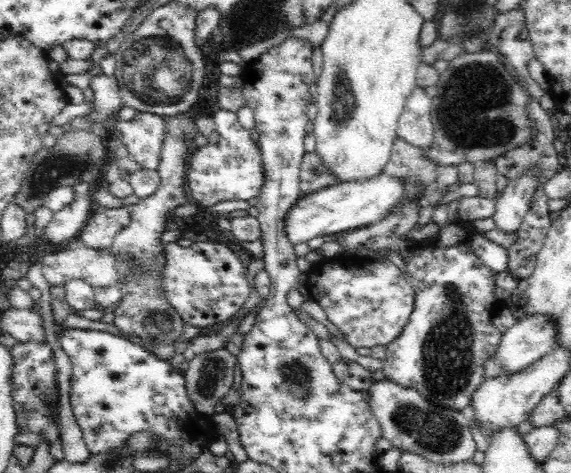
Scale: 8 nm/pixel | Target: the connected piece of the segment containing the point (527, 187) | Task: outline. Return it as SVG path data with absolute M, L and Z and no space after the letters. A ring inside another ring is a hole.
M525 171L517 178L509 179L503 193L496 200L492 215L495 229L505 233L517 232L539 186L539 177L535 171Z

